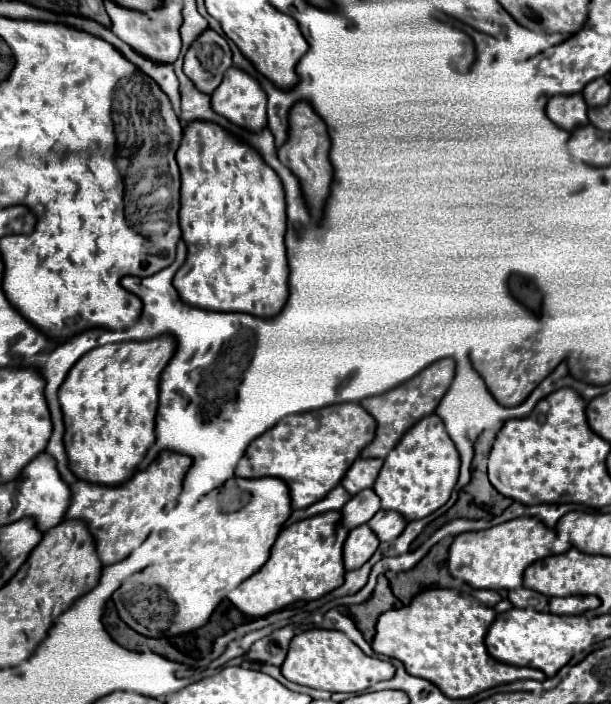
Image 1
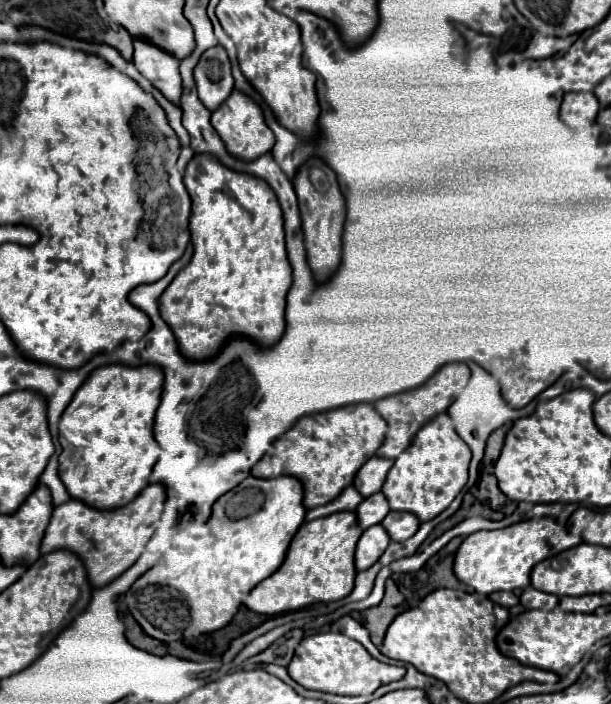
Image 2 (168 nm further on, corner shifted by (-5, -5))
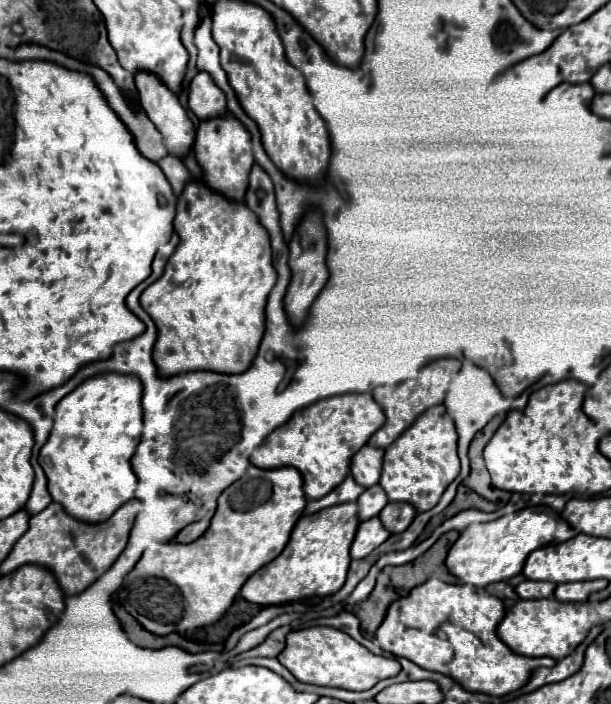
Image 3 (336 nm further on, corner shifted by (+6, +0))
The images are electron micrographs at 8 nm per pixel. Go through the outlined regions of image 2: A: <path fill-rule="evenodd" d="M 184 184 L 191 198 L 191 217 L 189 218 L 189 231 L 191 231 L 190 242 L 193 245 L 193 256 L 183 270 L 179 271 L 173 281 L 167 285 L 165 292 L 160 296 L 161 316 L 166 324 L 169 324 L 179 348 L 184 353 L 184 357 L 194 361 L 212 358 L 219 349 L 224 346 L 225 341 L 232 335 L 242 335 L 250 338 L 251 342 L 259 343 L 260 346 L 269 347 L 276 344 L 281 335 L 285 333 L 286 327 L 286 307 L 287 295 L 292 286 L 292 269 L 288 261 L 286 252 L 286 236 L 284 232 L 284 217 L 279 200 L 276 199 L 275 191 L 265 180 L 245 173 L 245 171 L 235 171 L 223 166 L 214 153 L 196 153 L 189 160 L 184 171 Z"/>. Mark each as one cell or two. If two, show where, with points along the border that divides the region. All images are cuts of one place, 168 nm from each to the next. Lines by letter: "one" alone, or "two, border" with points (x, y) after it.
A: one

